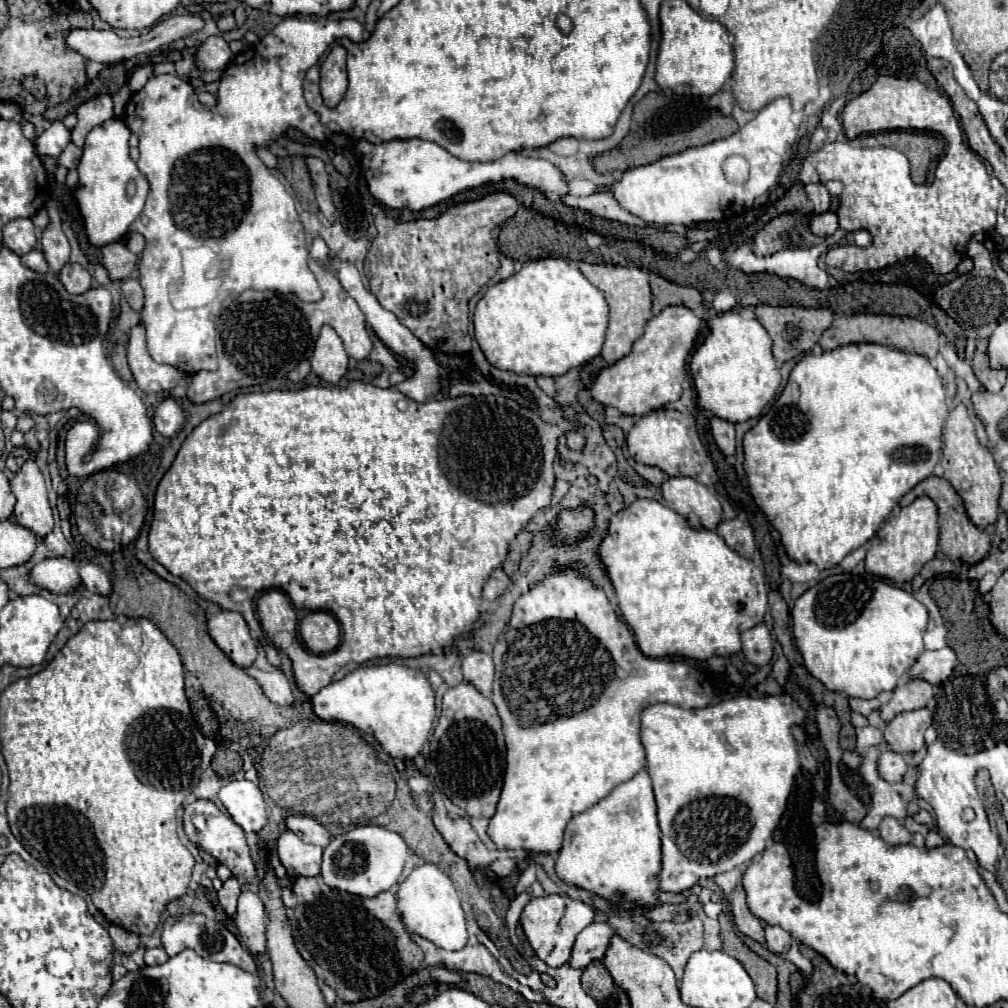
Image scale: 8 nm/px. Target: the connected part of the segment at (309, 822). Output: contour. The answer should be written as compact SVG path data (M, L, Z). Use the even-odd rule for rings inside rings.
M290 815L286 817L286 827L294 831L302 841L326 847L330 841L330 833L326 831L324 825L320 825L314 817L310 815Z

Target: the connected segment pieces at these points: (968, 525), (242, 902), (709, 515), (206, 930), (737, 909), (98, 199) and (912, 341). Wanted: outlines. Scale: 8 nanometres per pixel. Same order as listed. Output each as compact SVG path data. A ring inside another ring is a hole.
M928 477L922 483L918 483L908 495L926 495L936 503L936 507L940 511L940 547L942 547L944 555L948 555L952 561L962 561L962 563L968 563L968 565L976 565L990 555L988 533L978 529L968 519L960 495L954 491L954 487L944 477Z
M242 889L238 897L236 927L240 933L240 941L250 949L250 953L266 953L266 909L258 893Z
M670 477L662 483L664 501L684 515L692 527L716 529L722 519L720 501L710 493L706 485L692 477Z
M186 913L178 917L168 917L162 925L162 947L166 953L172 957L180 953L182 949L192 949L200 957L210 959L210 961L220 961L220 963L232 963L242 967L248 973L256 973L256 963L254 957L240 945L240 941L226 929L226 925L202 915L202 913Z
M742 885L736 887L734 897L732 897L732 901L730 901L730 907L732 907L732 915L734 915L736 927L738 927L744 935L748 935L748 937L752 937L754 941L758 941L760 945L764 945L764 943L766 943L766 941L764 941L764 925L762 925L762 921L760 921L758 917L754 917L754 915L750 913L750 909L748 909L748 905L746 905L746 895L744 895Z
M108 119L94 127L84 143L84 153L78 165L78 187L76 201L86 223L86 233L92 245L100 247L112 241L122 241L128 233L128 225L142 213L148 195L148 181L138 171L136 163L128 155L130 129L122 119ZM134 181L138 185L132 197L126 195L126 183Z
M892 315L838 317L820 337L820 345L822 345L824 351L832 351L836 347L850 345L850 343L878 343L878 345L890 345L890 347L896 347L896 349L902 349L902 351L922 353L928 359L936 357L938 341L940 341L940 333L930 323L920 321L920 319L912 319L912 317L892 317Z

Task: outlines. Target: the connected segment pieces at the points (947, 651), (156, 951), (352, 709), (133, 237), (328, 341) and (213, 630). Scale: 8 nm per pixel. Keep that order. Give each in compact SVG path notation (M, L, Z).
M942 647L938 651L924 651L910 669L910 677L922 677L932 685L940 685L952 675L958 657L950 647Z
M154 947L154 949L146 949L144 961L146 961L146 965L160 965L160 963L168 961L168 955L164 953L162 947Z
M402 663L364 665L350 671L340 681L332 681L312 697L314 713L324 721L350 723L370 731L390 757L414 759L434 725L434 689L424 673Z
M130 233L130 235L126 237L126 247L128 247L132 253L140 255L142 249L144 249L144 237L140 237L140 233Z
M324 327L316 341L314 355L310 359L312 371L328 383L338 383L348 369L348 355L342 339L332 327Z
M218 611L208 619L210 637L216 645L242 669L256 659L256 641L250 635L248 623L236 611Z

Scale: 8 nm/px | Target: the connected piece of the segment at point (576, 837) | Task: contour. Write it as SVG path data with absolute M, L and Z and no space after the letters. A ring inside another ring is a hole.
M642 769L632 779L620 783L590 809L574 815L564 831L564 843L556 859L556 873L562 881L582 887L608 901L616 899L624 909L638 903L642 907L658 905L656 877L660 871L660 829L656 819L656 803L652 793L652 779Z

